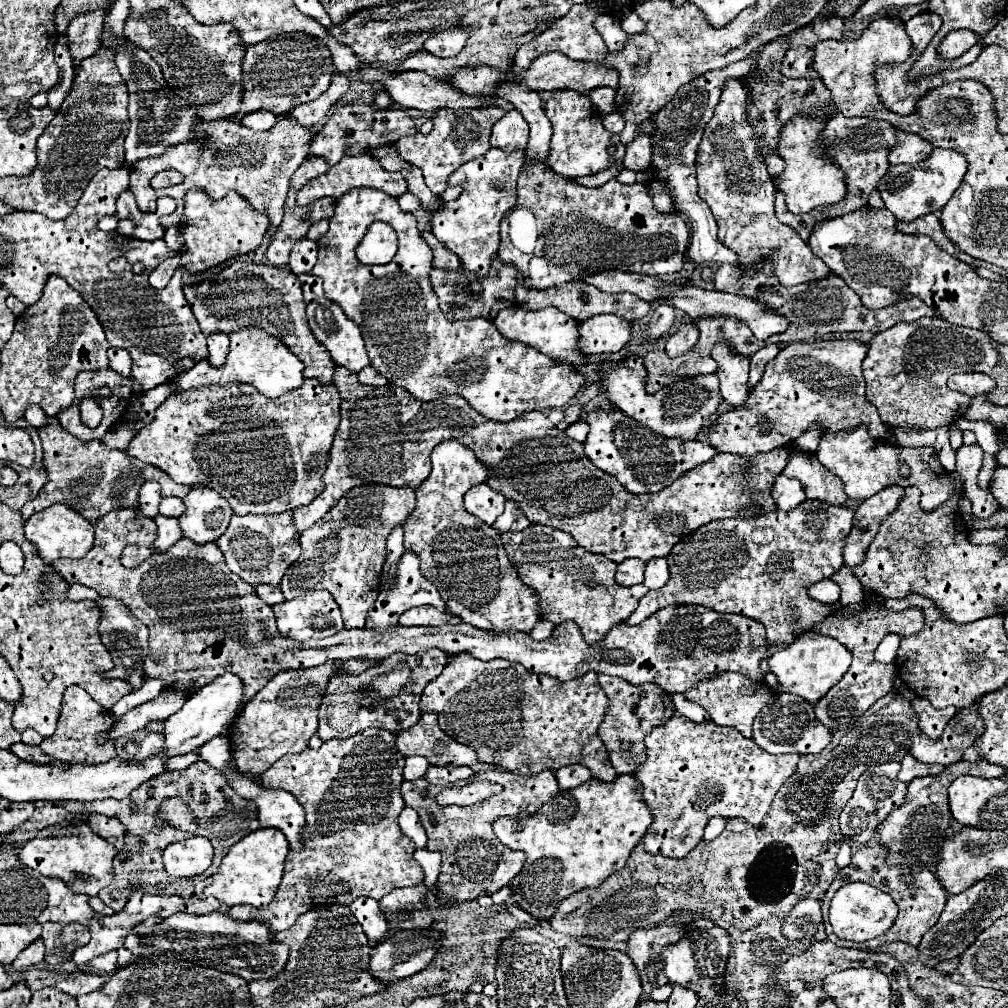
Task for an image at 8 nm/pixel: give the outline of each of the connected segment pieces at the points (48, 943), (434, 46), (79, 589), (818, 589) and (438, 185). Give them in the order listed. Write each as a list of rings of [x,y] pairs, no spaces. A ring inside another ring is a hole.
[[[45,924],[43,934],[45,942],[45,962],[51,966],[59,966],[69,960],[69,952],[73,948],[83,946],[91,940],[87,926],[81,924]]]
[[[453,26],[429,36],[423,48],[435,56],[455,56],[461,52],[465,42],[467,42],[467,32],[461,30],[461,26]]]
[[[71,584],[67,588],[67,598],[73,600],[73,602],[81,602],[81,600],[99,600],[99,594],[93,590],[93,588],[87,588],[87,586],[81,586],[81,584]]]
[[[825,578],[825,580],[809,586],[809,596],[813,596],[815,600],[821,600],[821,602],[837,602],[841,596],[841,588],[831,578]]]
[[[499,106],[493,108],[465,108],[465,110],[449,110],[441,108],[433,116],[433,130],[429,134],[417,132],[415,136],[399,138],[393,148],[399,152],[399,158],[421,168],[425,172],[425,184],[433,194],[441,194],[447,188],[447,178],[465,162],[483,156],[489,152],[489,136],[493,128],[493,120],[501,118],[505,110]]]

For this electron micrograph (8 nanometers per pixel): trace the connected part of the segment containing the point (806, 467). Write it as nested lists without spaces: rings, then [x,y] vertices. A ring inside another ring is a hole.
[[[793,442],[785,446],[789,450],[787,464],[783,468],[783,476],[795,478],[801,482],[805,496],[811,500],[821,500],[833,506],[841,506],[847,502],[847,494],[843,490],[843,482],[839,476],[829,472],[815,454],[799,450]]]

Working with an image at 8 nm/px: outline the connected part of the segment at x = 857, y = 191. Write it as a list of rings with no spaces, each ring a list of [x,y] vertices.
[[[837,112],[837,116],[833,116],[825,130],[821,132],[821,140],[823,140],[823,150],[827,154],[827,158],[845,172],[845,184],[847,184],[847,194],[841,202],[815,210],[813,214],[803,214],[803,216],[795,216],[787,210],[785,204],[785,196],[783,192],[775,192],[775,212],[779,222],[791,226],[797,230],[797,234],[807,242],[809,240],[809,232],[813,230],[815,222],[821,222],[825,218],[835,218],[835,216],[843,216],[845,212],[853,212],[859,210],[861,206],[867,204],[869,194],[875,190],[877,180],[889,170],[889,152],[897,142],[897,130],[883,120],[873,120],[873,118],[845,118]]]

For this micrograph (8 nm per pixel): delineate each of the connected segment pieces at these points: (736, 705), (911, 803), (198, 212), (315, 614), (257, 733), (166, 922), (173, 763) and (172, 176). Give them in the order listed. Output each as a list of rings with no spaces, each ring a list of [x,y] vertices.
[[[719,672],[709,676],[707,680],[701,680],[697,686],[689,688],[683,692],[683,696],[687,700],[693,700],[697,704],[701,704],[711,720],[717,726],[731,726],[737,732],[741,732],[745,738],[751,738],[751,726],[753,726],[753,718],[759,714],[759,710],[765,704],[773,704],[775,700],[775,692],[761,682],[751,682],[749,678],[735,674],[735,672]]]
[[[959,760],[951,766],[947,766],[937,776],[921,776],[909,782],[905,802],[895,808],[879,826],[877,826],[877,838],[883,848],[887,848],[887,864],[899,866],[903,870],[901,880],[905,884],[913,884],[913,866],[929,866],[933,864],[933,858],[939,858],[941,844],[947,840],[947,830],[951,826],[951,810],[947,804],[947,788],[949,784],[961,776],[961,774],[973,774],[981,778],[999,778],[1003,776],[1003,768],[997,768],[993,764],[979,762],[967,762]]]
[[[197,188],[189,190],[185,194],[185,212],[179,222],[179,230],[185,238],[185,244],[175,260],[167,260],[167,264],[159,264],[159,268],[149,274],[151,288],[163,290],[177,266],[185,266],[189,272],[201,272],[227,258],[257,250],[267,226],[269,226],[267,216],[261,212],[253,212],[253,208],[249,208],[249,204],[245,204],[245,200],[241,200],[241,196],[237,196],[235,192],[229,192],[221,200],[211,200],[207,198],[205,192]]]
[[[311,590],[299,598],[273,606],[277,628],[295,640],[325,638],[341,630],[341,610],[325,590]]]
[[[349,660],[349,662],[329,662],[315,668],[297,668],[297,670],[277,672],[249,700],[249,704],[245,704],[245,708],[235,718],[229,730],[231,754],[237,768],[241,768],[241,772],[245,774],[261,776],[281,756],[299,754],[301,750],[305,750],[309,744],[309,738],[317,732],[321,694],[325,692],[327,680],[333,676],[333,672],[347,670],[349,674],[361,674],[365,668],[373,664],[375,660]]]
[[[177,912],[169,918],[161,916],[149,916],[147,920],[135,924],[131,932],[125,936],[127,950],[131,950],[135,956],[159,956],[159,954],[173,954],[181,960],[191,960],[199,966],[217,968],[221,972],[229,972],[235,976],[243,976],[243,980],[269,980],[283,972],[289,950],[285,944],[277,944],[271,938],[271,932],[265,928],[265,924],[257,922],[239,922],[223,912],[213,914],[185,914]]]
[[[195,754],[173,756],[173,758],[167,758],[167,760],[165,760],[165,766],[167,766],[167,770],[183,770],[183,768],[187,768],[189,764],[193,764],[193,762],[197,762],[197,760],[199,760],[199,756],[195,756]]]
[[[163,170],[163,172],[157,172],[153,178],[151,178],[151,186],[157,190],[157,188],[167,188],[167,186],[173,186],[173,184],[181,184],[183,182],[183,174],[177,172],[177,170]]]

